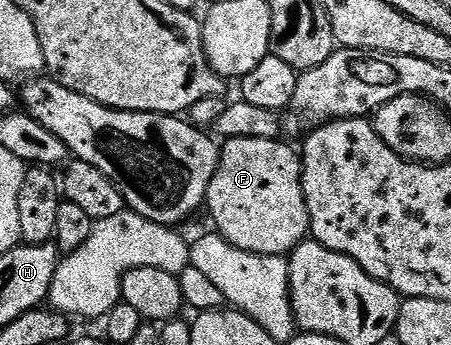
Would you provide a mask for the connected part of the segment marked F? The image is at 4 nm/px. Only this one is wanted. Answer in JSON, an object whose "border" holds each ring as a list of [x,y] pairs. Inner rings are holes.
{"border":[[[228,139],[222,144],[219,152],[219,164],[215,170],[215,175],[211,178],[211,183],[207,187],[207,198],[205,200],[206,210],[211,210],[211,219],[215,222],[214,230],[227,239],[234,247],[249,253],[258,255],[282,255],[294,251],[298,243],[302,243],[308,238],[311,218],[307,212],[307,202],[303,196],[303,165],[300,156],[293,148],[287,144],[287,141],[277,139]]]}

